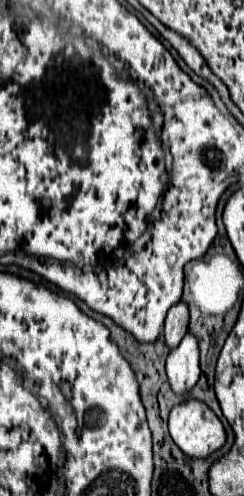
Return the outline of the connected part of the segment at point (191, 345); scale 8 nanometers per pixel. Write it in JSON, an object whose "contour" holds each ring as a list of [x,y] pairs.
{"contour":[[[186,334],[180,346],[168,354],[166,374],[174,394],[186,394],[198,382],[198,376],[200,376],[198,342],[192,334]]]}

